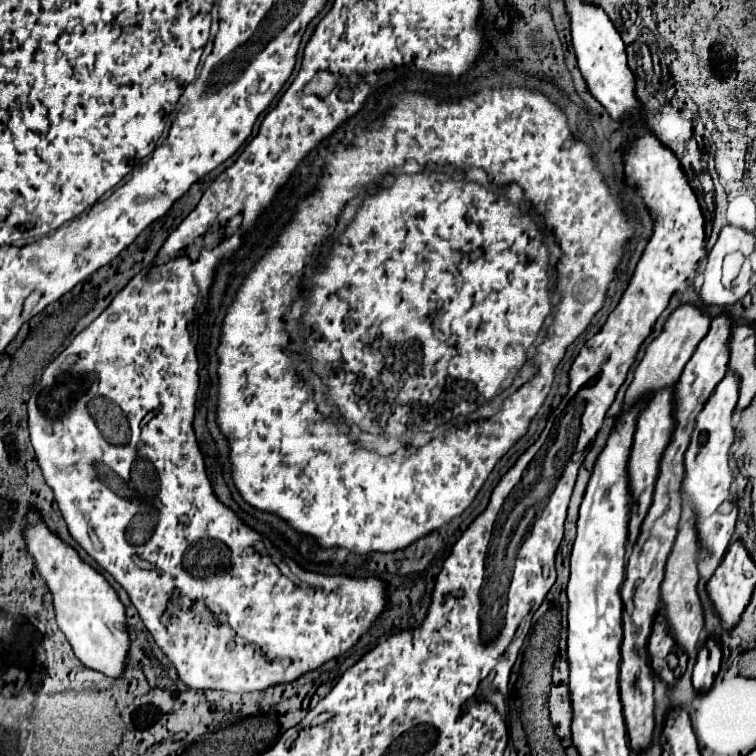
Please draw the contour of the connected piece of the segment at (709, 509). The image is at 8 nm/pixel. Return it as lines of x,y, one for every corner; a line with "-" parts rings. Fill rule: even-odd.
728,371
722,383
718,383
718,387
714,389
714,395
710,395
710,399
706,401
706,407
700,411
694,433
692,433
690,447
684,457
684,463
686,463
684,493
692,499
700,547
710,551
716,557
722,557
726,553
732,541
732,535
734,535
736,519
738,519
738,507
734,503
730,505
734,497
730,493
732,471
728,465
728,451
734,443
732,413
738,403
738,387
740,387
738,375

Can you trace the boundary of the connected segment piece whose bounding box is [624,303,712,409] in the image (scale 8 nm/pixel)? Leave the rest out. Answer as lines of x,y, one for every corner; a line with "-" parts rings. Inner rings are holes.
682,303
678,309
670,313
670,317
664,323
662,333
646,347
646,355
640,361
640,365
634,371
634,381
630,383
624,399
624,407
628,409
634,401
638,401
642,395
650,393
654,395
658,389
666,385
674,385
680,379
680,373
684,365
688,363
690,355
696,351
696,345
704,339
706,331
710,329
710,317
702,309
698,309
694,303

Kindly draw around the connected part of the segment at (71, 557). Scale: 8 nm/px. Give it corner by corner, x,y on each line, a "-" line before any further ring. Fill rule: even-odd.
30,511
26,517
26,541
28,553
34,557
36,569
48,583
48,589
54,597
56,621
68,643
74,649
74,655
90,669
104,673
112,679
122,677
128,665
128,649
130,635
126,629
126,609
118,599
116,591
110,583
94,571
88,563
84,563
78,553
62,543
38,517
38,513

